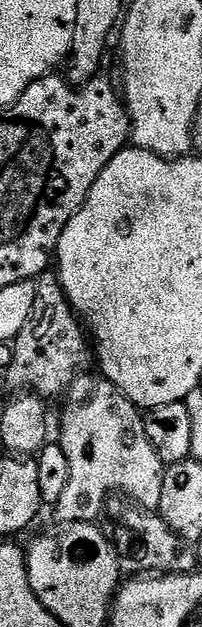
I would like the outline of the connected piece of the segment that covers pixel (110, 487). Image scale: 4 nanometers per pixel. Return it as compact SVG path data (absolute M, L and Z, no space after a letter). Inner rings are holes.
M79 377L70 388L68 407L65 408L64 419L60 422L58 445L66 452L66 460L70 460L70 480L66 483L66 492L62 492L62 500L58 500L54 507L57 520L60 524L95 523L96 517L105 513L106 503L117 492L122 492L125 499L139 504L143 509L155 511L162 500L162 480L166 464L158 456L154 444L150 444L150 436L146 436L144 414L139 406L134 405L111 382L99 377L84 377Z

